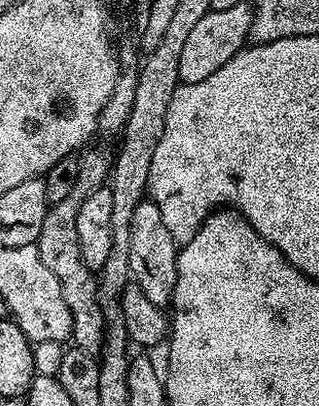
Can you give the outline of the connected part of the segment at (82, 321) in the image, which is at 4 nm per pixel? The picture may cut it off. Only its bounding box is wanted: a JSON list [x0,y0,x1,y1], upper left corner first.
[35,151,113,356]

